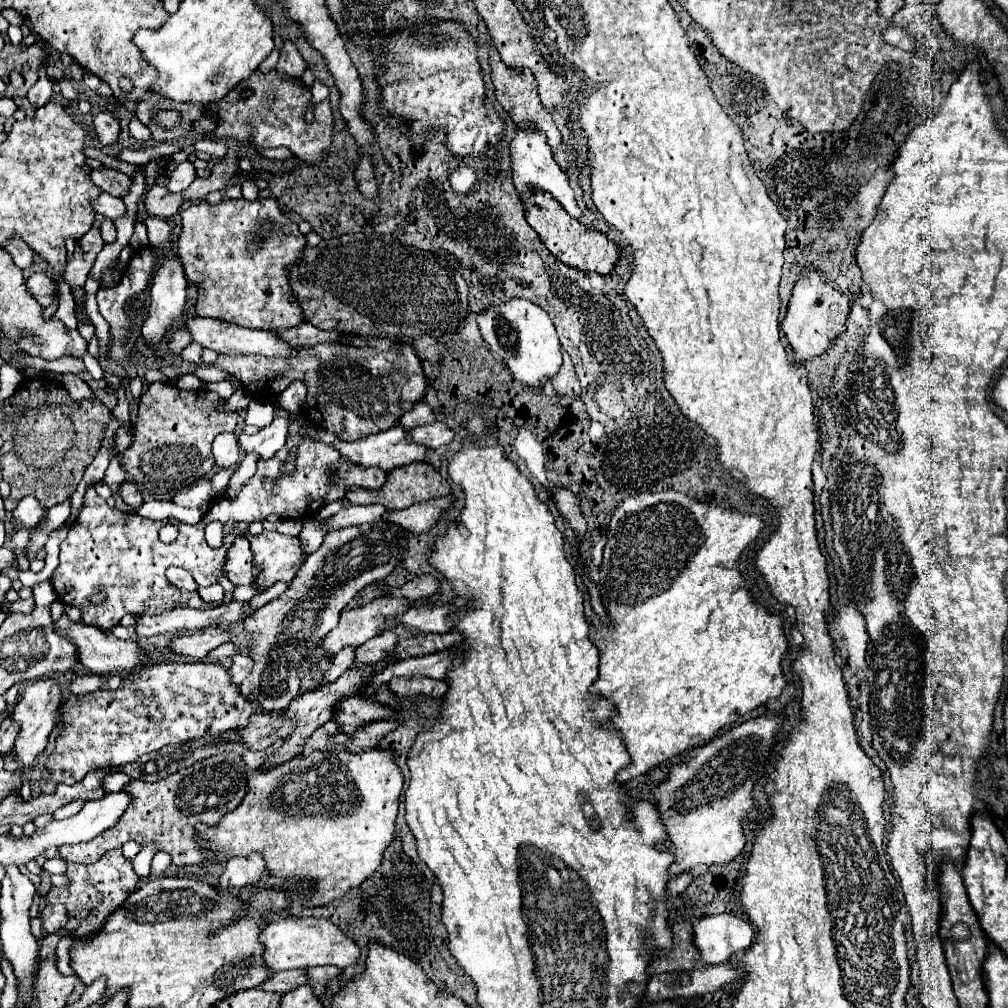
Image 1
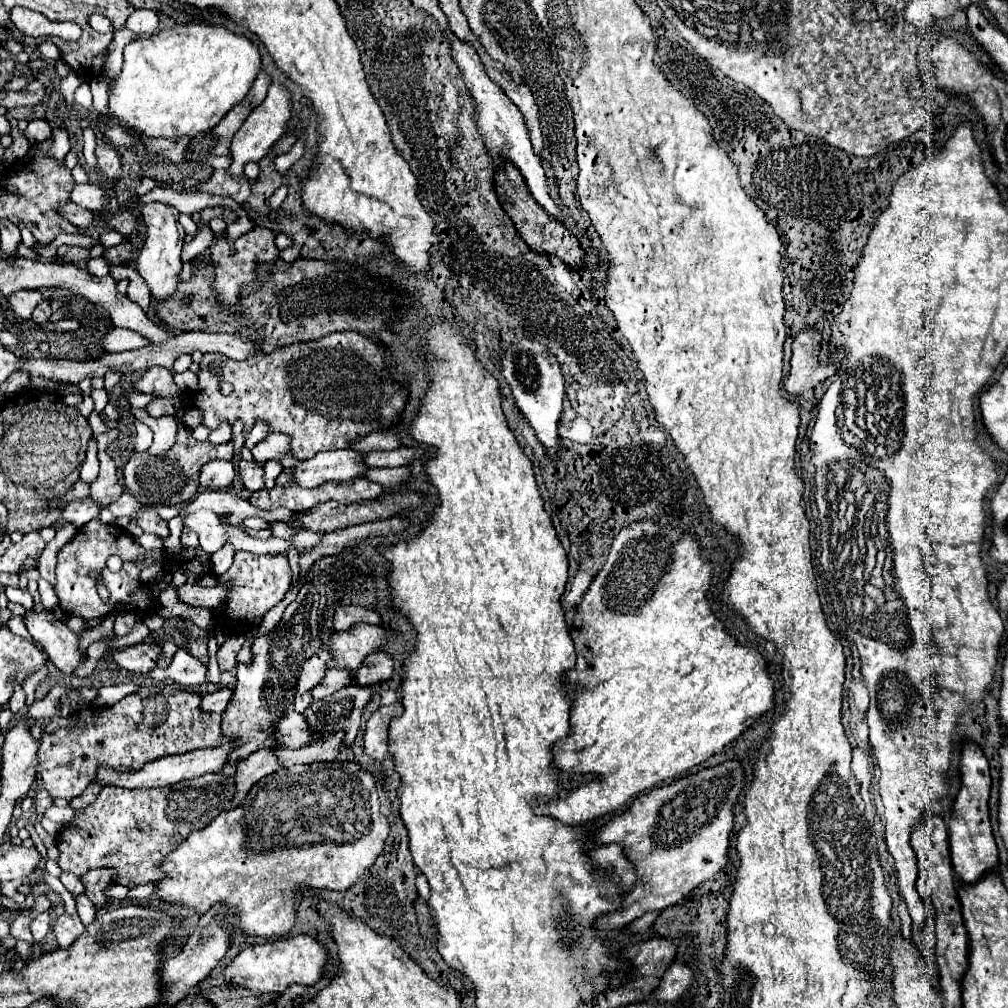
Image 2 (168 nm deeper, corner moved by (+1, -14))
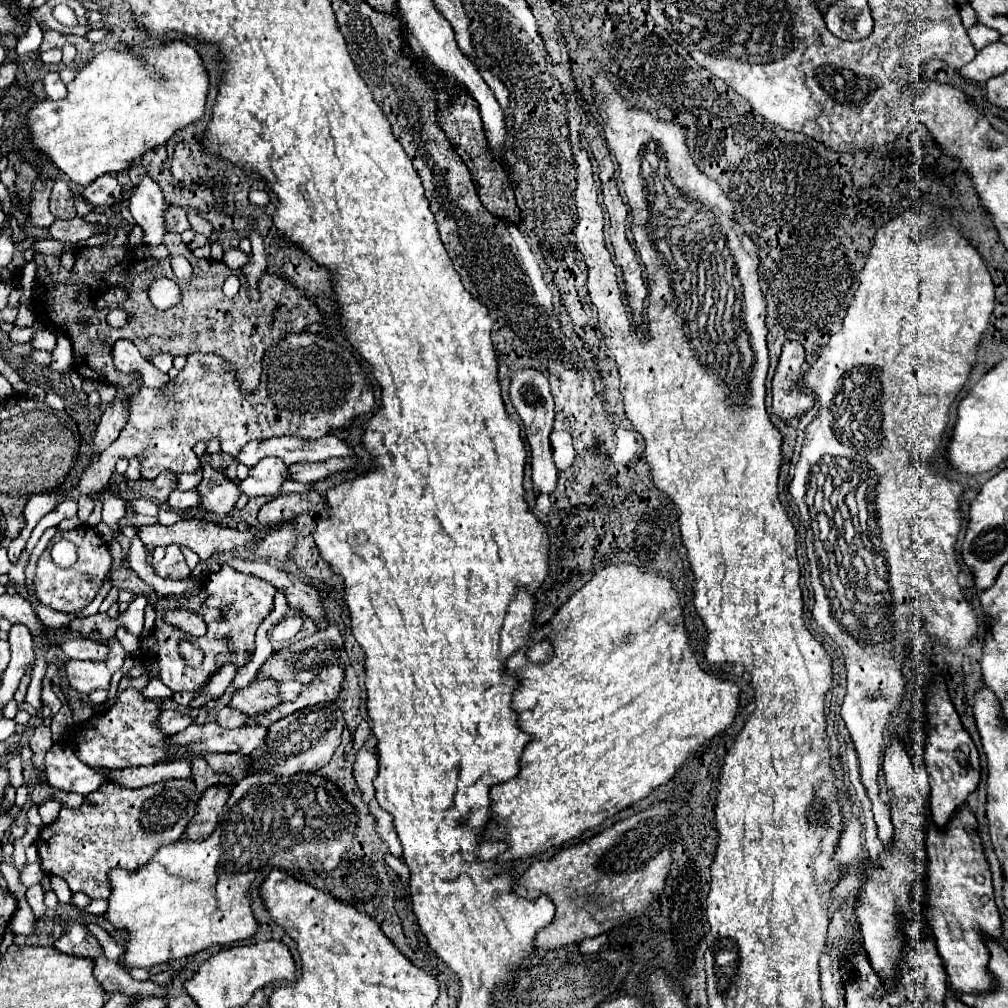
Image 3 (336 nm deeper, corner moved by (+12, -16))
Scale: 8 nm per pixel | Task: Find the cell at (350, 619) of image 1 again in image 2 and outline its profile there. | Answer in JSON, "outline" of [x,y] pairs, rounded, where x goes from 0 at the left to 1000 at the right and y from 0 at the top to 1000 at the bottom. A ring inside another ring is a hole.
{"outline":[[[317,645],[315,649],[312,649],[308,655],[302,657],[300,667],[296,671],[296,688],[300,688],[306,683],[312,683],[323,669],[325,665],[325,653],[329,653],[329,649],[325,649],[325,645]]]}

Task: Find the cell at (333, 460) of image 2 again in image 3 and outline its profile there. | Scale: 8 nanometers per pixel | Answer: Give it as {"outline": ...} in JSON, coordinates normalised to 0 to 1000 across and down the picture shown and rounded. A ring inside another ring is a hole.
{"outline":[[[263,454],[251,462],[243,476],[237,478],[241,492],[275,492],[285,470],[285,462],[277,454]]]}

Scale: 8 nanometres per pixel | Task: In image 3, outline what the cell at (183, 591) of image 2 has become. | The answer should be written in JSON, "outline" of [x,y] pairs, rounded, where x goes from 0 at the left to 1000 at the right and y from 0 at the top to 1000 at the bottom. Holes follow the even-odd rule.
{"outline":[[[112,536],[112,540],[108,540],[108,548],[110,548],[110,554],[112,554],[112,560],[110,560],[112,567],[108,571],[110,581],[116,583],[116,585],[128,585],[128,587],[132,587],[136,591],[144,589],[148,593],[148,597],[154,599],[158,595],[156,587],[150,581],[146,581],[130,563],[126,563],[122,560],[124,550],[122,550],[122,544],[120,544],[120,540],[116,536]]]}

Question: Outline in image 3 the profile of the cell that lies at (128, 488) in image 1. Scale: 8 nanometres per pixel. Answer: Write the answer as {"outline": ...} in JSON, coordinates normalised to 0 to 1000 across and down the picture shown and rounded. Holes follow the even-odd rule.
{"outline":[[[178,516],[172,522],[140,522],[138,524],[138,534],[142,536],[142,540],[152,540],[152,542],[168,542],[168,540],[178,540],[178,542],[186,542],[191,548],[197,550],[199,558],[203,558],[209,550],[213,548],[233,548],[245,540],[249,540],[255,532],[245,526],[245,528],[237,528],[235,524],[223,524],[223,522],[213,522],[201,516]]]}

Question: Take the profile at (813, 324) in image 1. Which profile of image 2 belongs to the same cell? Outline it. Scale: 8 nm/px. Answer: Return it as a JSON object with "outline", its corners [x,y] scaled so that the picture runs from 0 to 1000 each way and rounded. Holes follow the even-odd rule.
{"outline":[[[808,323],[796,325],[786,339],[784,371],[778,379],[780,389],[798,391],[802,385],[812,383],[812,379],[829,371],[831,359],[831,351],[815,349],[815,331]]]}

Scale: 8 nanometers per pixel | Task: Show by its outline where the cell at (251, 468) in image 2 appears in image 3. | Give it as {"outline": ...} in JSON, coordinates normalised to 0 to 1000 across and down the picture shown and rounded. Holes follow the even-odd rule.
{"outline":[[[201,462],[201,474],[195,488],[199,490],[199,506],[213,512],[225,512],[237,494],[235,480],[227,478],[221,470],[209,466],[207,462]]]}

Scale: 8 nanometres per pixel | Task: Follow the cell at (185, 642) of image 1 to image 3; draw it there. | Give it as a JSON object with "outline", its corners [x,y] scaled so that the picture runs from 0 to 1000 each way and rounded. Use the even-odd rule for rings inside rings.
{"outline":[[[72,633],[72,635],[63,635],[55,637],[55,641],[66,651],[66,653],[80,653],[80,655],[102,655],[108,647],[104,641],[86,635],[86,633]]]}

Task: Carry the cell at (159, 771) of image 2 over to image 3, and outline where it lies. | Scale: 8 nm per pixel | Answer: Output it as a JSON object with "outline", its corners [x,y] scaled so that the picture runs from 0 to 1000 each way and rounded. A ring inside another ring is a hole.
{"outline":[[[63,736],[53,738],[53,742],[45,748],[43,768],[49,780],[64,786],[74,786],[80,790],[86,790],[94,786],[100,778],[108,776],[100,766],[80,756],[72,748],[72,744]]]}

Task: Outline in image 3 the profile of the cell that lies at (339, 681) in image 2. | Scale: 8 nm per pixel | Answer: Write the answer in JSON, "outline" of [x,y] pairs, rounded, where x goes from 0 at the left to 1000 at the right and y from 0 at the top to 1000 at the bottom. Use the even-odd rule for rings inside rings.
{"outline":[[[281,677],[277,683],[275,683],[275,688],[281,692],[281,694],[291,694],[291,692],[295,692],[295,688],[299,687],[299,683],[301,683],[301,679],[299,677]]]}

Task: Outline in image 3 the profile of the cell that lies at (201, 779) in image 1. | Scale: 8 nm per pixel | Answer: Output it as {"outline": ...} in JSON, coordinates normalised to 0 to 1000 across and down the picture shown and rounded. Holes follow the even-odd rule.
{"outline":[[[162,774],[140,782],[120,782],[114,778],[104,778],[104,782],[96,782],[96,786],[84,790],[80,802],[61,802],[59,812],[41,823],[37,831],[41,861],[49,869],[61,869],[68,877],[70,885],[82,885],[90,893],[106,893],[106,865],[110,861],[140,861],[154,849],[160,839],[176,835],[184,825],[188,813],[193,810],[197,792],[199,788],[193,784],[193,778],[189,774]]]}

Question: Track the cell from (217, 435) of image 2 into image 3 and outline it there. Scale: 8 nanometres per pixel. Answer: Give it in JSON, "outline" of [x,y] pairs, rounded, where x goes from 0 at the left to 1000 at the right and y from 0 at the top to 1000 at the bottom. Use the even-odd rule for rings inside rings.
{"outline":[[[195,466],[191,470],[178,470],[176,472],[176,486],[184,488],[184,486],[193,484],[199,478],[199,470],[201,470],[201,466]]]}

